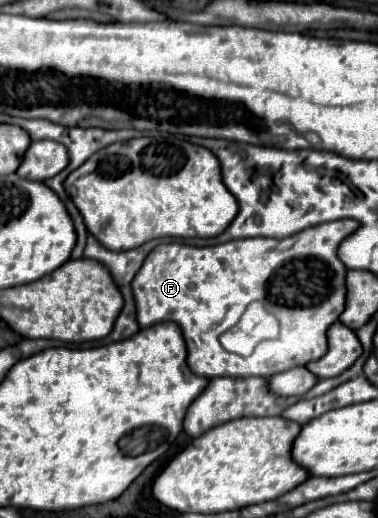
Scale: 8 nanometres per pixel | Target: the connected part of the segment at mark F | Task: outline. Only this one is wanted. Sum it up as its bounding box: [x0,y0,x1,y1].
[132,219,360,377]

